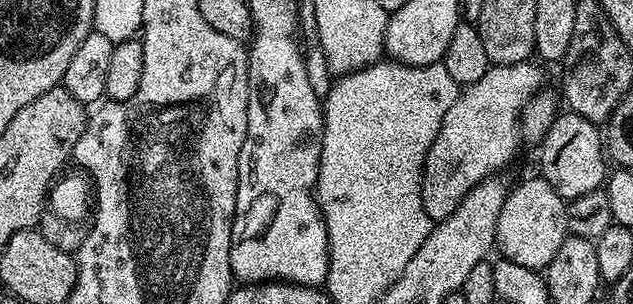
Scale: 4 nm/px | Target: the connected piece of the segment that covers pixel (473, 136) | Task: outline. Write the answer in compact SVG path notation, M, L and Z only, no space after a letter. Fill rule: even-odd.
M532 60L505 66L489 65L486 76L482 76L482 80L474 80L472 86L463 87L457 93L454 104L448 106L442 128L424 161L424 207L433 223L450 217L477 184L499 175L499 170L506 169L515 160L516 153L520 150L520 142L522 143L520 113L534 95L545 89L544 74L539 68L541 69Z

